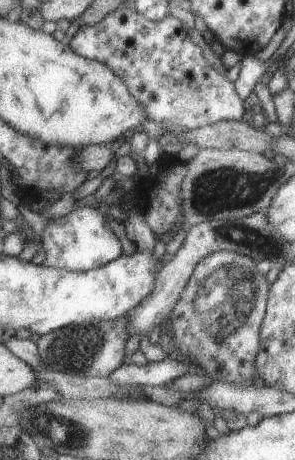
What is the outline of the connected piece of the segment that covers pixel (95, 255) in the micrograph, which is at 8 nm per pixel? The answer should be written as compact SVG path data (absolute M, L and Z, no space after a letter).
M91 207L74 208L63 217L56 217L47 224L42 232L42 244L47 257L45 266L85 272L105 266L122 255L121 242L117 236L105 227L106 216Z

